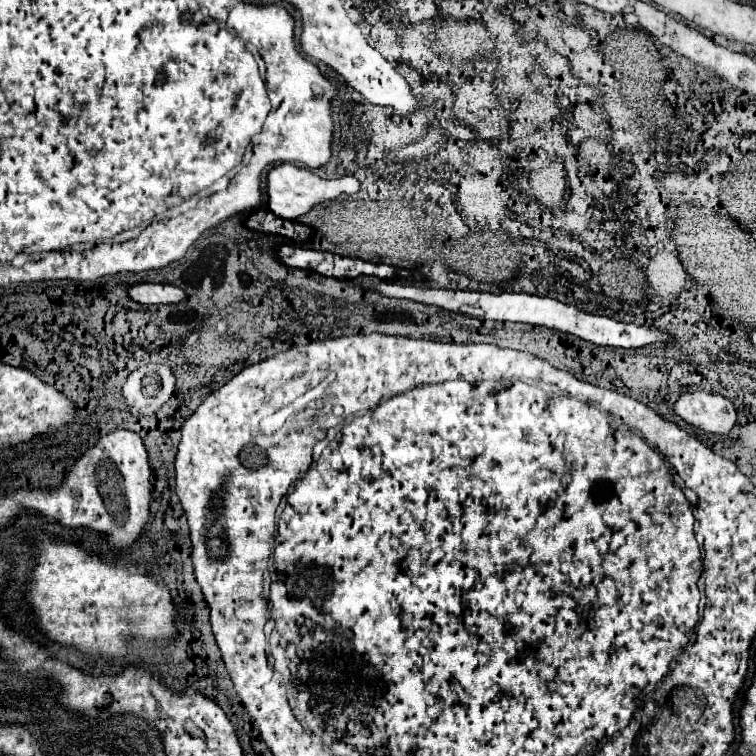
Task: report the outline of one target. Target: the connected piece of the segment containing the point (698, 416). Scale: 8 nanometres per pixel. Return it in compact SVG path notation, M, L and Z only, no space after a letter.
M686 392L674 404L674 412L688 424L712 434L728 434L736 424L734 404L708 392Z

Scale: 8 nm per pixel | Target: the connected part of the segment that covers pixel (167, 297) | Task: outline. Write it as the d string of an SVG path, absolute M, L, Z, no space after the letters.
M134 284L128 286L128 296L138 304L174 304L184 300L184 290L172 286L172 284Z

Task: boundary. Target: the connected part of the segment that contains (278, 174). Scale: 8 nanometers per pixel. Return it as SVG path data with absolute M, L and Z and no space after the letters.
M280 164L280 166L274 166L266 176L266 204L276 216L294 220L294 218L306 214L318 202L354 194L358 188L360 188L360 182L354 176L340 176L340 178L328 180L328 178L316 176L308 168L300 168L294 164Z

